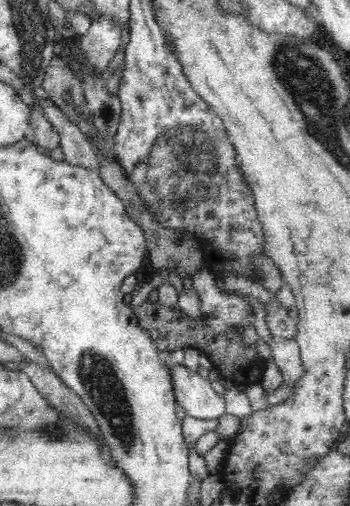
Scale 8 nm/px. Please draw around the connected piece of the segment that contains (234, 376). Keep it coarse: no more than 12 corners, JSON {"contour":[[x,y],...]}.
{"contour":[[159,301],[135,308],[164,355],[204,352],[220,376],[260,383],[266,352],[244,344],[242,325],[216,333]]}

